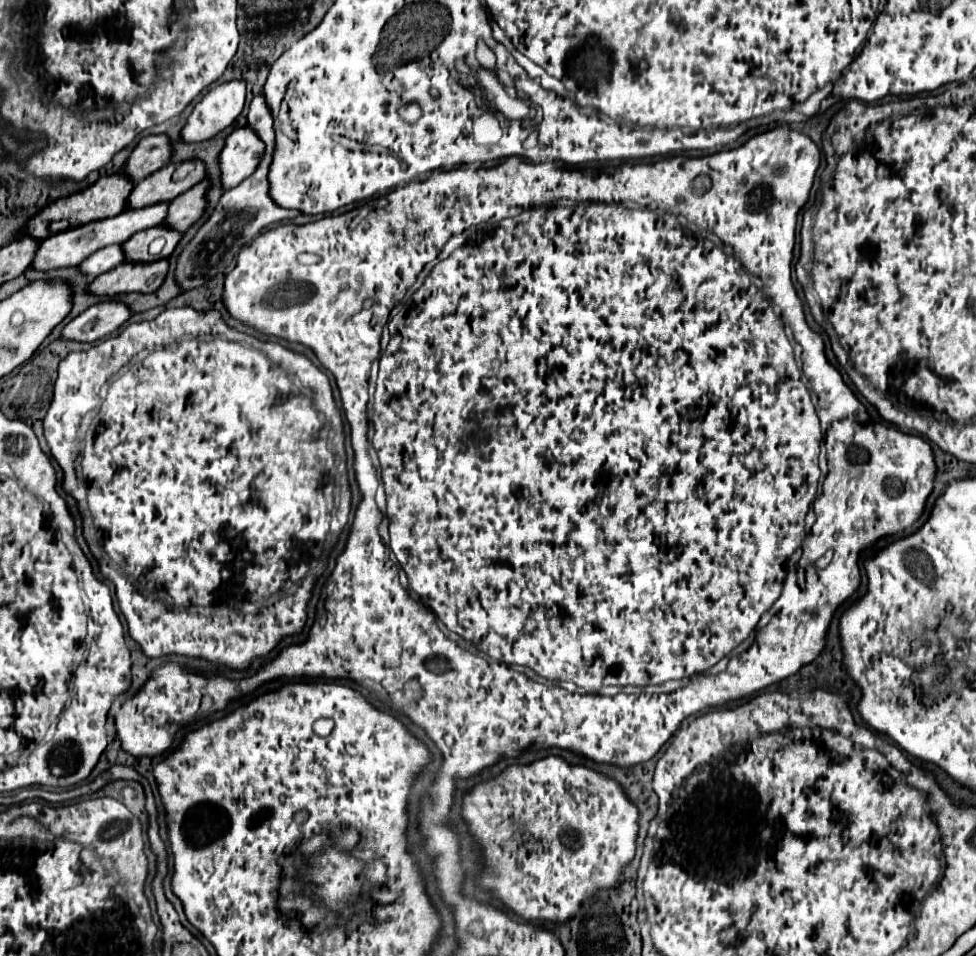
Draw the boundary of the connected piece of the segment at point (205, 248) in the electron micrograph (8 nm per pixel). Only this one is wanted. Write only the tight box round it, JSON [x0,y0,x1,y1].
[175,93,299,291]

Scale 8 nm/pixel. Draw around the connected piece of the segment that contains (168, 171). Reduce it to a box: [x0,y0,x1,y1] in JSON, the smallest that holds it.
[127,159,207,209]

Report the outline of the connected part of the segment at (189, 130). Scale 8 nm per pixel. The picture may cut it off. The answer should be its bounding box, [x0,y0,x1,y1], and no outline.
[181,79,247,141]

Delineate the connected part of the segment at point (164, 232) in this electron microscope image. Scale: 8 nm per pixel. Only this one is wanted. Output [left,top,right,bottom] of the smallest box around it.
[123,223,183,263]

